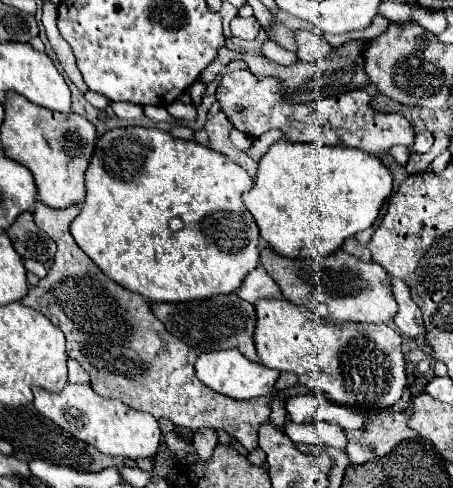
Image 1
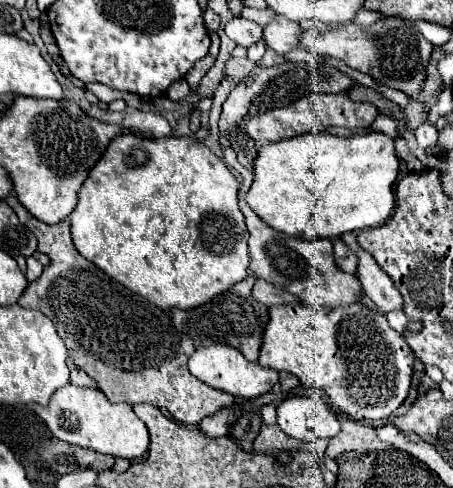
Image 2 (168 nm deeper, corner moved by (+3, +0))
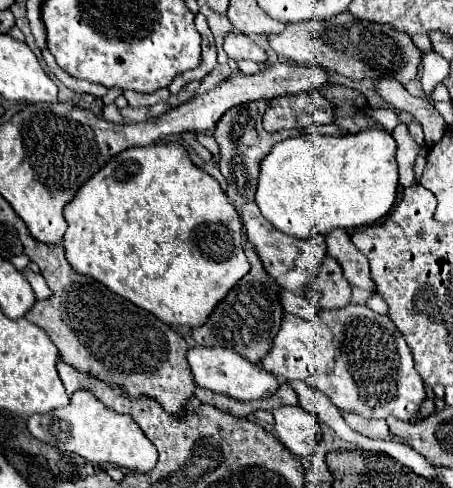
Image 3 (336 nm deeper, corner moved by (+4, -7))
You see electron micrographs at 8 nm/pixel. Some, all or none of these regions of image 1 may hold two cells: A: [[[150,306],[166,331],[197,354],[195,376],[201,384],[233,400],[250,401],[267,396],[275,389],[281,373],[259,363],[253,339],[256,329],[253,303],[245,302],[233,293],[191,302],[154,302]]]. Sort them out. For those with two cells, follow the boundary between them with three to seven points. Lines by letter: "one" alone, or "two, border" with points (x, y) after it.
A: two, border (197, 355), (205, 351), (234, 348), (248, 360), (258, 362)

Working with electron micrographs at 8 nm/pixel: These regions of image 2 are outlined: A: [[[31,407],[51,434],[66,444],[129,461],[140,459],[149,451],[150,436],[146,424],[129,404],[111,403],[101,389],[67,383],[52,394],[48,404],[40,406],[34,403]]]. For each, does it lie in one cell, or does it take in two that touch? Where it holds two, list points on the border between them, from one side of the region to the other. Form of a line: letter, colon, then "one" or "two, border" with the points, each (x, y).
A: one

